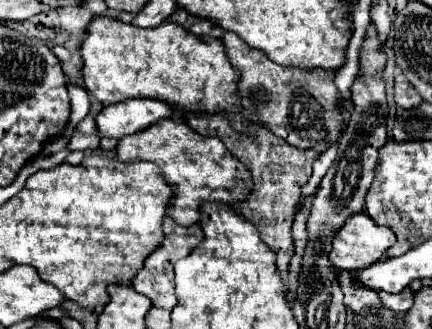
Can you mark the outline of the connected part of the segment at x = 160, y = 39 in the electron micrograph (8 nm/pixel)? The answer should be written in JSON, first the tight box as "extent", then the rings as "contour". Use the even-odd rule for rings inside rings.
{"extent":[81,16,241,114],"contour":[[[97,16],[87,26],[87,38],[81,42],[83,58],[83,84],[101,104],[117,104],[129,98],[157,98],[177,106],[183,112],[235,112],[241,114],[237,98],[237,72],[225,56],[225,46],[213,36],[195,36],[193,32],[177,26],[177,22],[163,22],[155,28],[139,28],[117,18]]]}

